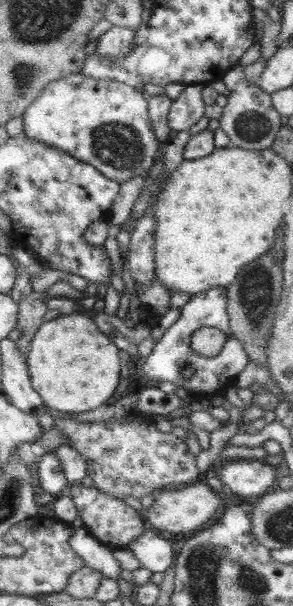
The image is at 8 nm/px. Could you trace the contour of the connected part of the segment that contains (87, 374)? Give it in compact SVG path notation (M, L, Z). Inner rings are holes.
M78 312L70 315L60 315L58 318L44 322L38 330L32 343L32 353L27 357L30 371L33 377L34 387L42 397L46 397L46 403L64 413L86 413L92 409L102 407L108 403L112 393L118 387L120 379L120 351L110 341L106 333L100 331L94 318L82 315Z

